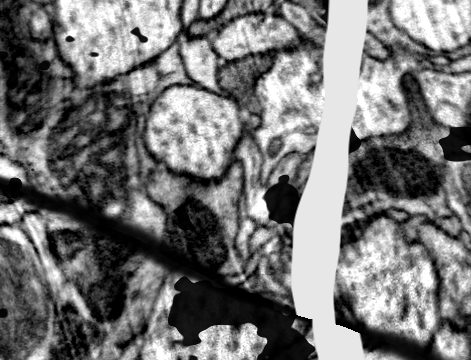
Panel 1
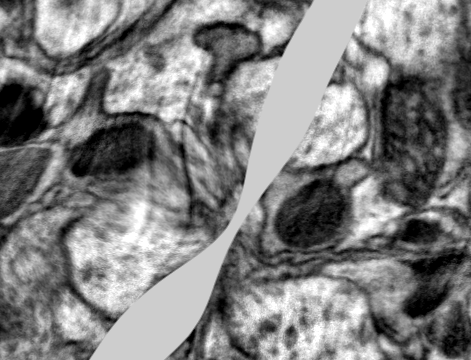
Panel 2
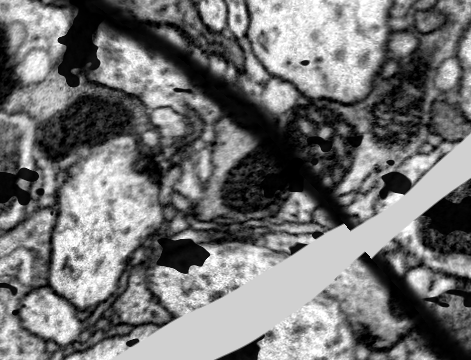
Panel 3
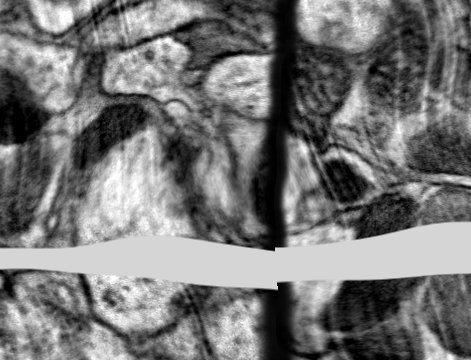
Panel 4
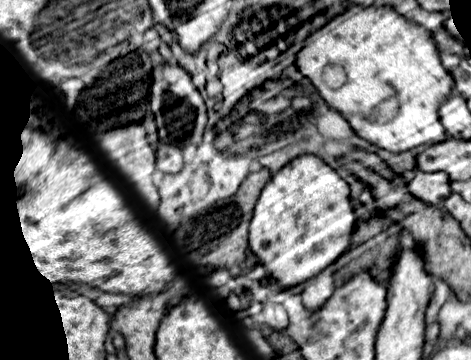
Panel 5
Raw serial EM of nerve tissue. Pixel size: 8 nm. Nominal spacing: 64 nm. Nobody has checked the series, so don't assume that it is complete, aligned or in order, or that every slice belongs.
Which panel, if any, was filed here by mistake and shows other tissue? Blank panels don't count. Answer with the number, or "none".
none

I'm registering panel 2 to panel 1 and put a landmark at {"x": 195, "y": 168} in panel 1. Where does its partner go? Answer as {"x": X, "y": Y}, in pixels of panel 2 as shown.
{"x": 324, "y": 158}

